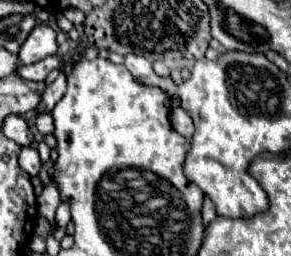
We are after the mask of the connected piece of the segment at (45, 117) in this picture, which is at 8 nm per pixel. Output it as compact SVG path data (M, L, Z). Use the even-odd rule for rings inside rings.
M39 112L39 116L37 116L37 128L39 128L39 132L41 134L51 134L53 132L53 118L51 118L51 114L49 112Z

